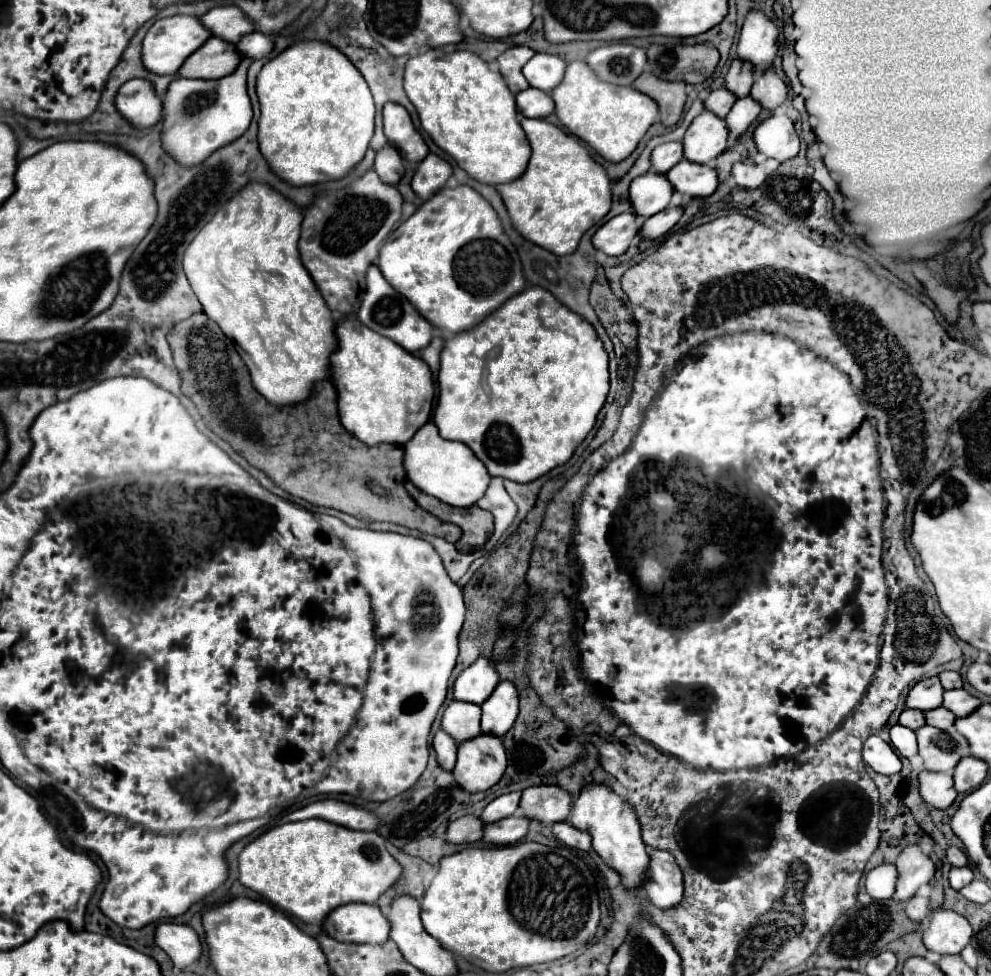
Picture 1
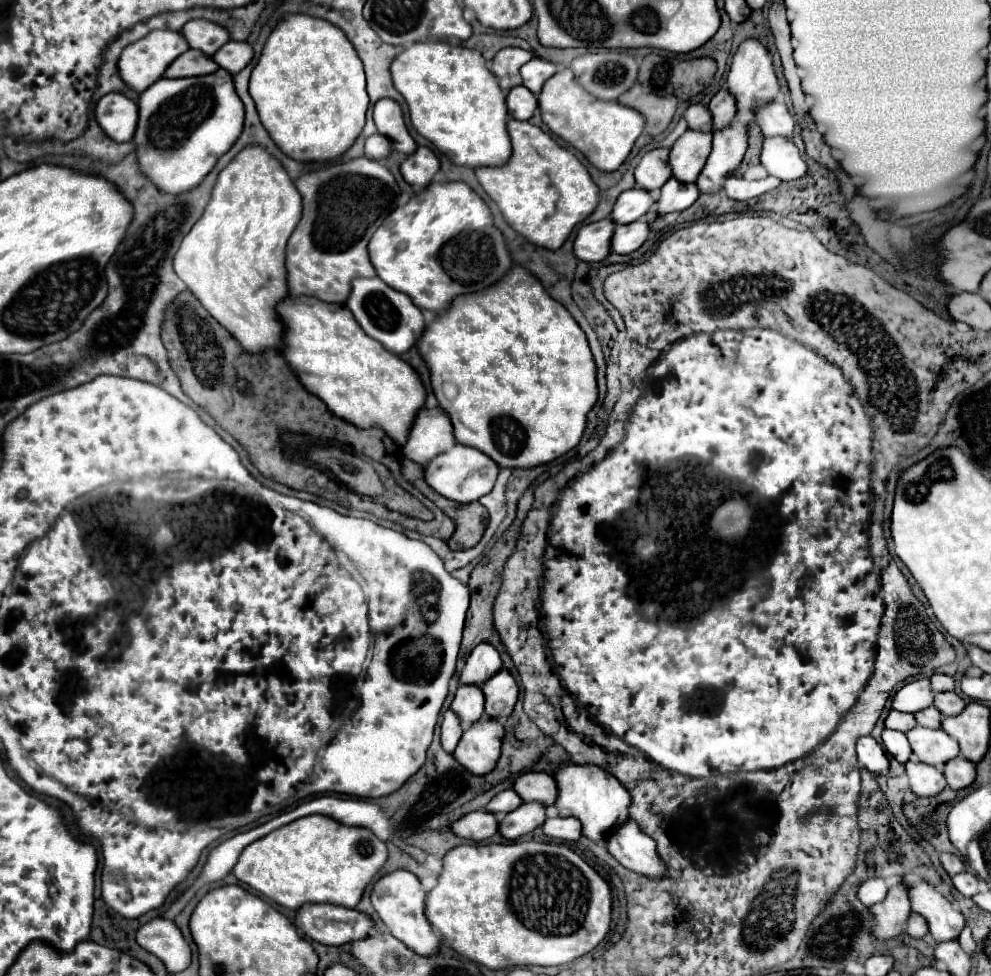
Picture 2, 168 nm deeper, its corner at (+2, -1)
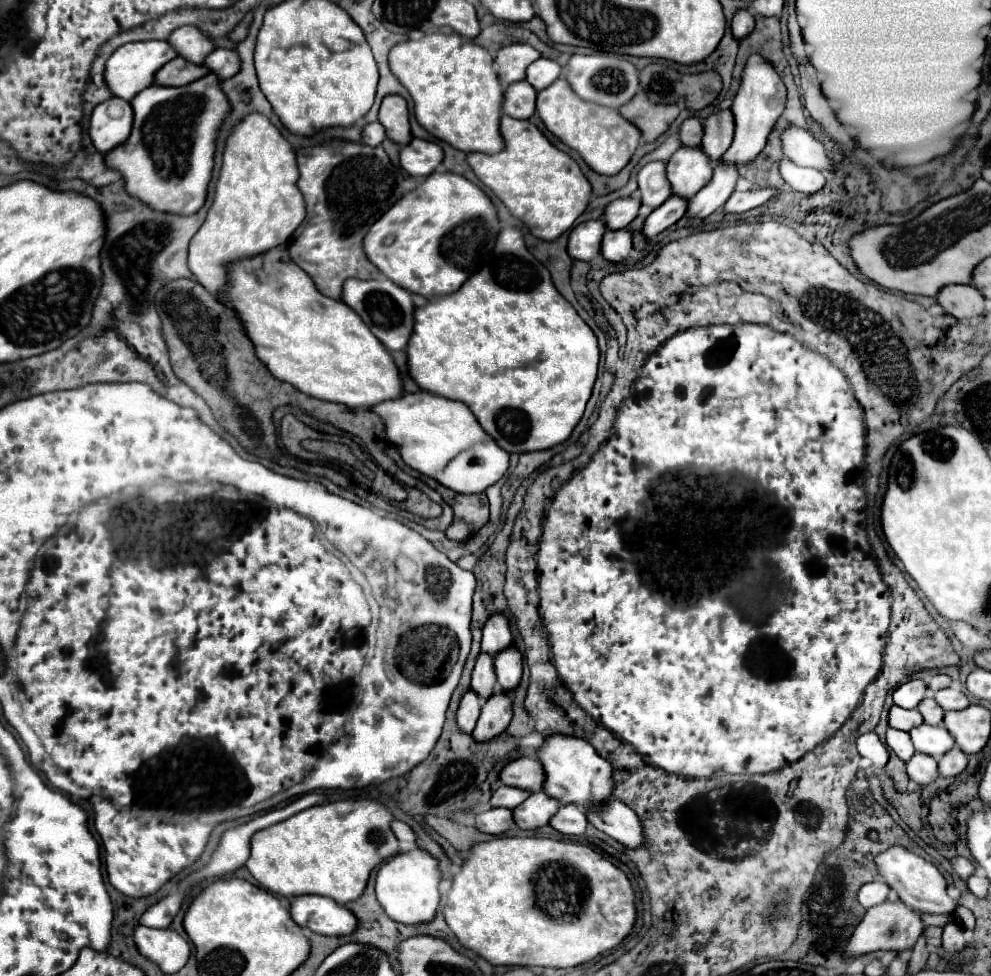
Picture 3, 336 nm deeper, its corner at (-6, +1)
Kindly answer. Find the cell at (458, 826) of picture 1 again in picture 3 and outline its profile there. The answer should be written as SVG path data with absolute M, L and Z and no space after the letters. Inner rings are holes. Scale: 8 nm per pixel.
M490 809L478 813L474 823L474 827L480 833L488 833L488 835L502 835L510 829L510 825L512 825L512 811L508 809Z

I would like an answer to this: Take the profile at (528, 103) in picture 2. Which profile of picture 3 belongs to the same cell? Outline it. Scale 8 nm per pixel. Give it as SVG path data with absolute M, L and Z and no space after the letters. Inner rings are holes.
M528 81L508 85L504 95L504 113L514 119L528 119L536 111L536 89Z

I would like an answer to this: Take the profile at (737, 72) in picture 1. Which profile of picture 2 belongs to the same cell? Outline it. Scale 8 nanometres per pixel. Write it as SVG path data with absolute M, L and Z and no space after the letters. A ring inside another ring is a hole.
M718 91L714 95L714 99L708 105L710 115L712 115L712 131L722 131L724 127L728 127L734 117L736 117L736 105L734 99L728 91Z

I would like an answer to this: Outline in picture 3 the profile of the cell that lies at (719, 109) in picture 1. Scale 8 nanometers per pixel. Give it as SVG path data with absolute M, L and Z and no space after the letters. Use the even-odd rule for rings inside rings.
M688 117L680 127L682 145L696 147L696 145L700 145L702 135L704 135L704 127L702 127L702 121L698 117Z

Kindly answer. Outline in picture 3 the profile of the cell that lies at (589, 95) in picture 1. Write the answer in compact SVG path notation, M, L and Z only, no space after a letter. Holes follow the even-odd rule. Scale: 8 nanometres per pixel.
M564 77L556 79L550 87L538 93L536 111L548 131L552 131L568 147L576 149L580 157L600 175L616 175L624 169L640 143L640 129L634 123L624 119L616 109L580 99Z

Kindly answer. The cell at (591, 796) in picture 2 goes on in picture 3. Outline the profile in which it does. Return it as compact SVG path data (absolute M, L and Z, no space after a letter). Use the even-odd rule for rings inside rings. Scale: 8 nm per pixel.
M554 733L538 749L538 759L544 765L546 773L544 793L552 799L558 799L562 805L574 803L582 809L592 809L602 805L602 801L612 799L616 787L612 779L612 765L606 759L602 759L588 741Z

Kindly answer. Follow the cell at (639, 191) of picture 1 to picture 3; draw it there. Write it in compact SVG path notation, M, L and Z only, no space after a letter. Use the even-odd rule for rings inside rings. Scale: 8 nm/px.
M634 197L616 199L606 207L602 219L608 225L608 229L624 229L636 219L640 205L642 205L640 199L634 199Z

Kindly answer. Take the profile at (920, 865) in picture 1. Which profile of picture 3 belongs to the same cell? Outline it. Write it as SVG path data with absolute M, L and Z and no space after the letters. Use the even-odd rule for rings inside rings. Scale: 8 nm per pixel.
M884 901L876 907L870 907L866 915L862 917L860 925L856 927L856 933L852 933L852 941L848 941L848 957L864 955L880 949L892 949L892 951L906 951L912 949L918 937L922 935L924 923L920 919L920 913L898 901Z

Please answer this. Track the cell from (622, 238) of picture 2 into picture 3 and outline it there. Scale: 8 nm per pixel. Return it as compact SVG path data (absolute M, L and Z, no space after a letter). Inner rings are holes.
M620 229L620 231L606 231L602 241L602 257L608 261L624 261L632 251L632 231Z

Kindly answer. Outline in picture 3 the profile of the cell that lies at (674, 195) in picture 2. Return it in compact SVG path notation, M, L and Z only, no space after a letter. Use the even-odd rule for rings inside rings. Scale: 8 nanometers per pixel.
M670 195L660 207L656 207L648 215L648 219L644 223L644 235L646 237L658 235L666 227L670 227L672 223L676 223L678 219L682 219L686 215L686 209L688 209L688 199L678 197L678 195Z

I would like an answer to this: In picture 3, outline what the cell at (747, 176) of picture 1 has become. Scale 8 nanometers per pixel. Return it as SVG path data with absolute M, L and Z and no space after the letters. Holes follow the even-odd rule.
M766 187L766 189L750 189L750 191L734 191L732 197L724 203L726 213L746 213L762 203L766 203L770 197L776 195L776 189Z

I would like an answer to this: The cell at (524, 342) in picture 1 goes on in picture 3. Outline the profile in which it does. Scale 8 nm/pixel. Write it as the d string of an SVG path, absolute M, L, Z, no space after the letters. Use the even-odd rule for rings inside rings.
M504 229L494 253L508 255L504 267L484 267L458 293L416 309L416 327L408 343L408 371L424 391L466 403L482 429L506 453L546 451L564 443L584 415L598 371L598 339L556 291L548 269L526 249L518 229Z

